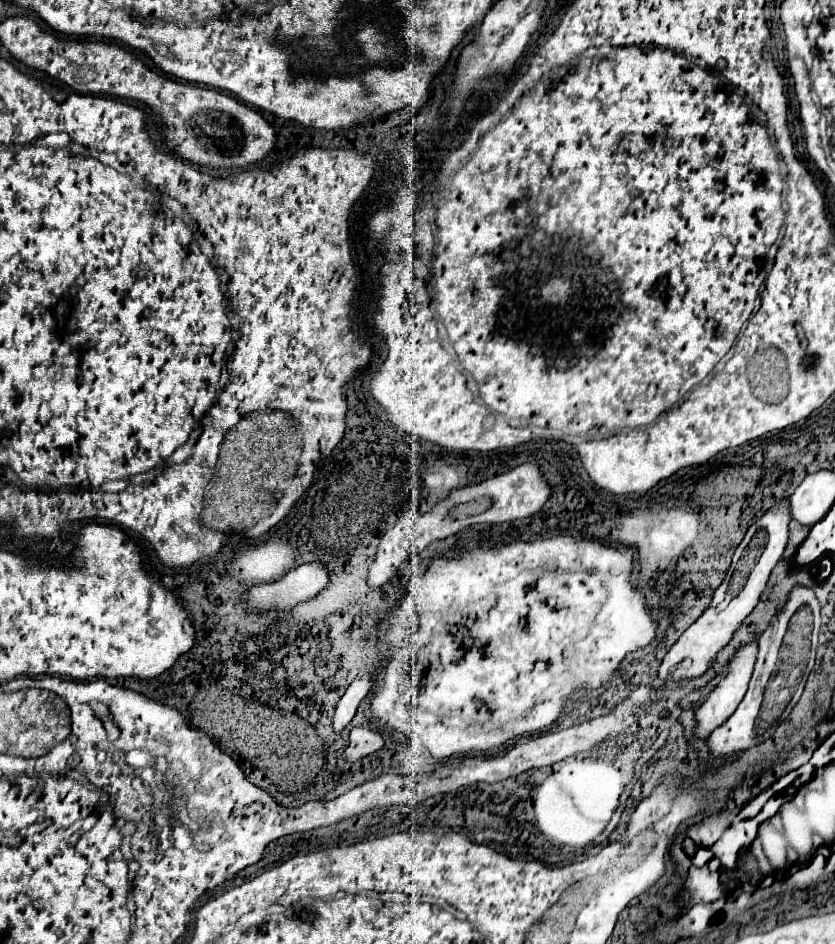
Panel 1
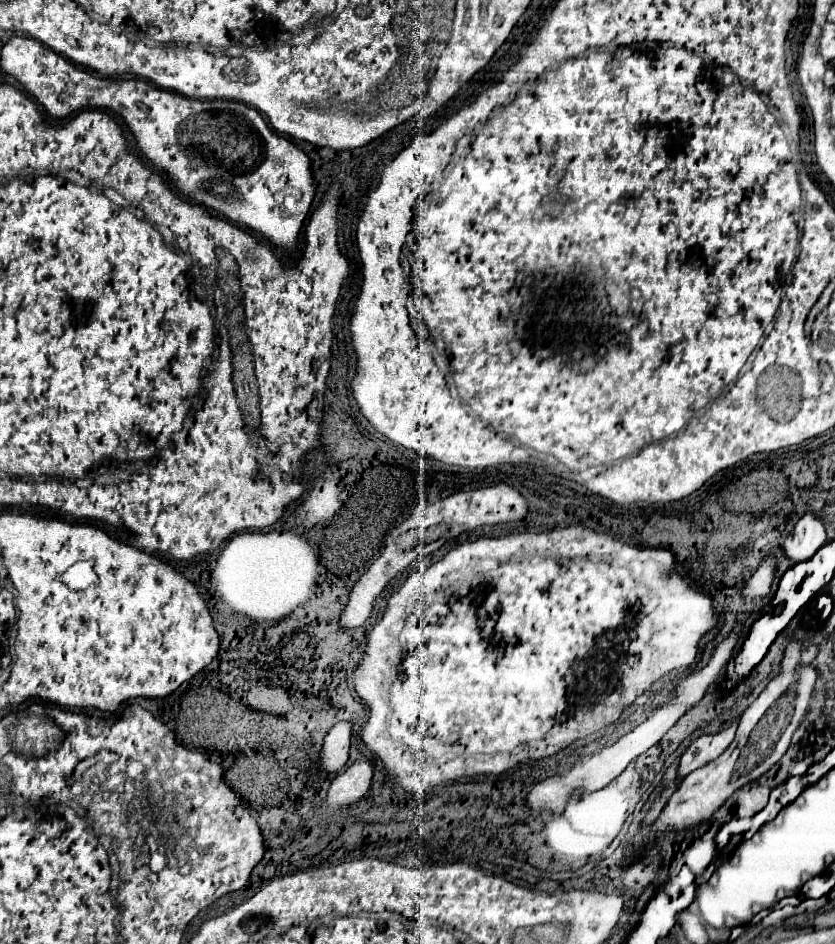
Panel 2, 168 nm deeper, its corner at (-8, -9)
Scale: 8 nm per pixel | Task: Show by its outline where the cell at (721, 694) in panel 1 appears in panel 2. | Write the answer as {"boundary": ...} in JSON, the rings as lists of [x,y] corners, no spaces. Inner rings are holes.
{"boundary":[[[730,724],[728,728],[716,732],[716,734],[704,734],[700,738],[696,738],[692,742],[692,746],[682,754],[680,758],[680,766],[678,766],[678,780],[682,780],[684,776],[688,776],[690,772],[706,766],[708,762],[716,760],[734,740],[734,732],[736,732],[736,724]]]}

